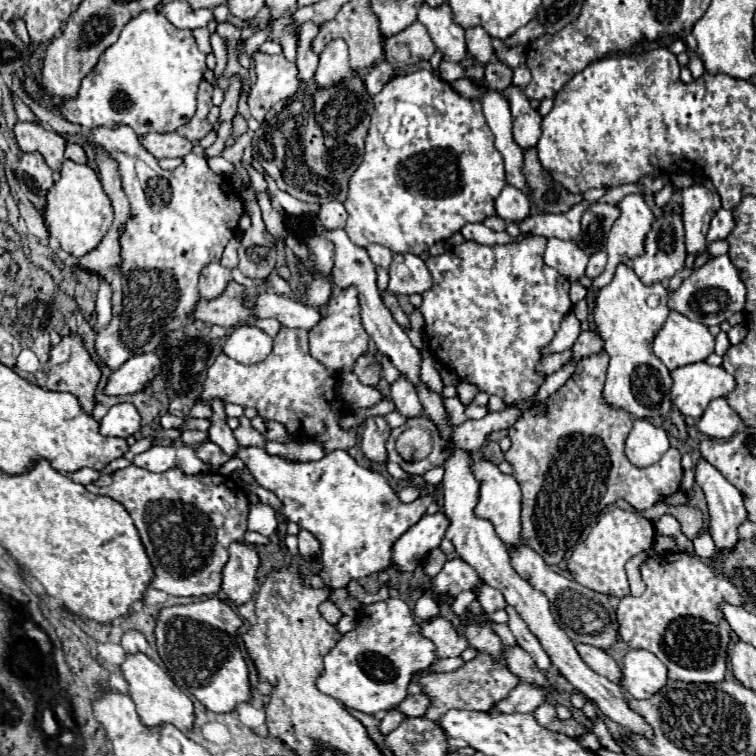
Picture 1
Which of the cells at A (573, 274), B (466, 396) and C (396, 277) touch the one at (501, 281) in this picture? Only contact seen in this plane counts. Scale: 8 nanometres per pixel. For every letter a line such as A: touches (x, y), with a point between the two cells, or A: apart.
A: touches (551, 266)
B: touches (470, 382)
C: touches (431, 277)

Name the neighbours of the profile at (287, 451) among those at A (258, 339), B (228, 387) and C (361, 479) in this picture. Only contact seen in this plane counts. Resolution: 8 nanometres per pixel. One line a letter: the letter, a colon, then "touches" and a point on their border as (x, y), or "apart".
A: apart
B: touches (315, 440)
C: touches (291, 459)

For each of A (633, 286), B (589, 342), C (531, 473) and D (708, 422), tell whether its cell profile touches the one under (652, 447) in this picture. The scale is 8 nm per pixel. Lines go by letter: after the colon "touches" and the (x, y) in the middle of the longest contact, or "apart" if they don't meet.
A: touches (641, 417)
B: apart
C: touches (629, 459)
D: apart

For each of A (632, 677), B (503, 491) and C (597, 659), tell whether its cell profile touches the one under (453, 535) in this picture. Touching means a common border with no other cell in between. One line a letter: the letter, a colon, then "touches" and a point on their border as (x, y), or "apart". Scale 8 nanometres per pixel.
A: touches (622, 691)
B: touches (476, 503)
C: touches (591, 668)

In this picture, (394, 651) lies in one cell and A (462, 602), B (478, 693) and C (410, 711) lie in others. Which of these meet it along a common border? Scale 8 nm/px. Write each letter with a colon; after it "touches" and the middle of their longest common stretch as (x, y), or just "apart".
A: apart
B: touches (417, 672)
C: touches (401, 701)

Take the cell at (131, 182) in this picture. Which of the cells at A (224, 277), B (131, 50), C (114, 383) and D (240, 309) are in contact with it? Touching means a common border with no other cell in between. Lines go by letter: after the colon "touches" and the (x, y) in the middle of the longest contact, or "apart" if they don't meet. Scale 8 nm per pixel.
A: touches (199, 276)
B: touches (117, 125)
C: touches (129, 358)
D: touches (194, 307)

